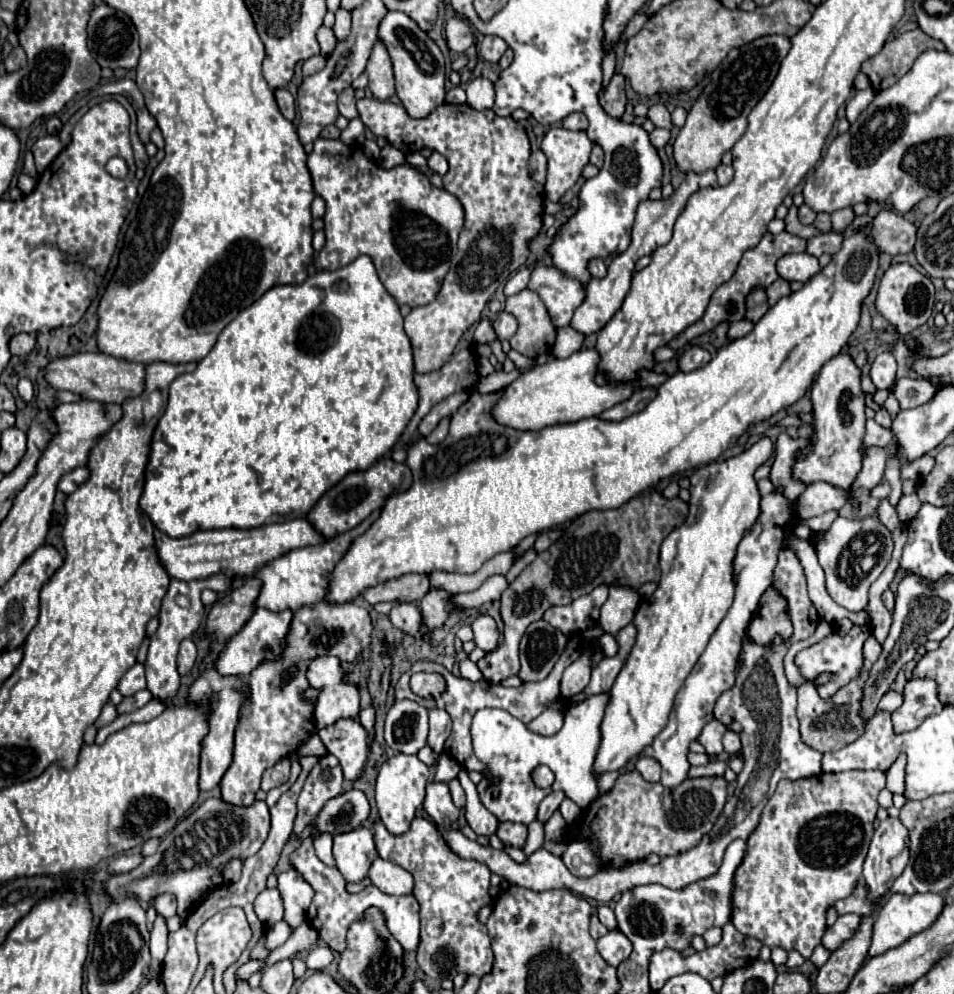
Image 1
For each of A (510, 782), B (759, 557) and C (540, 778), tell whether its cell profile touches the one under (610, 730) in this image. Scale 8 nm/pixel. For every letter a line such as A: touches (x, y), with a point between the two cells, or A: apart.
A: touches (600, 736)
B: touches (714, 630)
C: apart

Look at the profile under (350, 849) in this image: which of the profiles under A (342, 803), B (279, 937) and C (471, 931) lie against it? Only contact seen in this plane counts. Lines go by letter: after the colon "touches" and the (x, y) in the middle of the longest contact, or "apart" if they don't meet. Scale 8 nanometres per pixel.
A: touches (347, 831)
B: apart
C: touches (374, 843)

